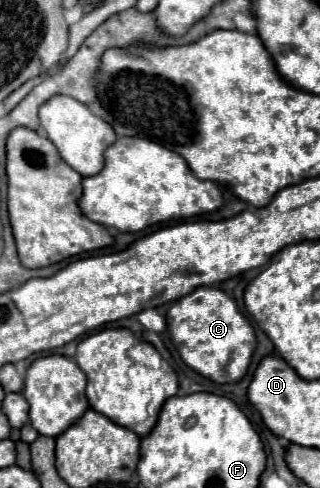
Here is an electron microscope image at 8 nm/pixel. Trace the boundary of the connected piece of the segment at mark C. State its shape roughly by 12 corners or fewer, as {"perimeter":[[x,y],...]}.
{"perimeter":[[215,286],[173,302],[179,356],[223,384],[247,374],[255,332]]}

